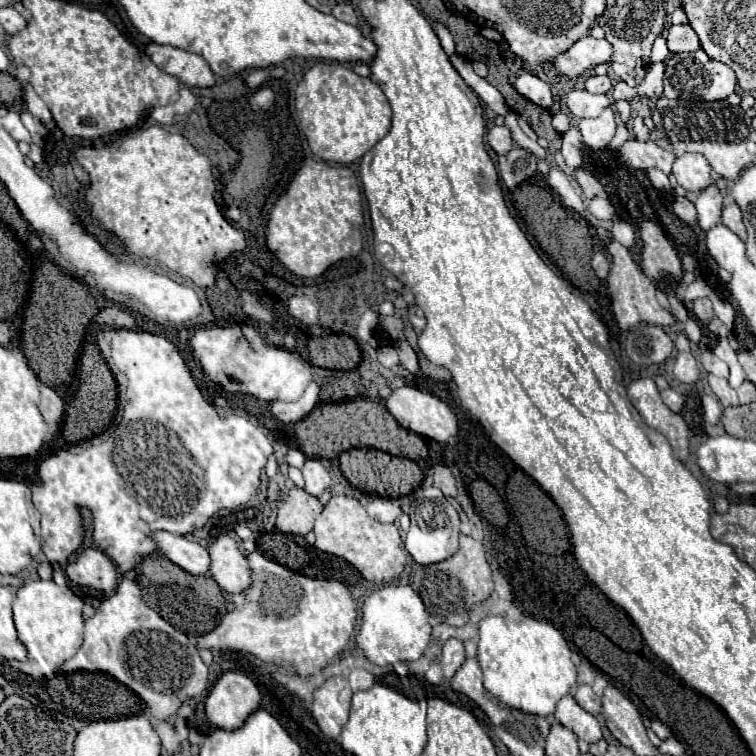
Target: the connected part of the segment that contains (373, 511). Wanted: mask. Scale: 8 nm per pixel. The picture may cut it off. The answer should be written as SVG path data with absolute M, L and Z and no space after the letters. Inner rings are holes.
M374 496L366 509L368 509L368 515L372 519L384 521L384 523L396 521L396 517L402 513L399 499L389 497Z

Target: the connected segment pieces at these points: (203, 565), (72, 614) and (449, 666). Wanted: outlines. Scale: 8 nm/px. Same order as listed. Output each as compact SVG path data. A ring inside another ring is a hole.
M152 531L150 537L156 543L158 551L172 563L176 563L178 567L192 575L206 575L210 565L206 547L198 545L196 541L190 541L188 537L174 535L168 531Z
M28 581L18 589L14 601L14 623L18 629L20 641L28 647L28 665L20 669L34 671L34 677L48 677L60 669L60 665L70 659L82 645L84 620L82 610L84 600L76 597L68 587L60 587L54 581Z
M448 639L442 647L442 659L440 659L440 665L442 665L442 673L444 673L444 681L448 683L454 673L460 669L460 665L464 663L464 645L462 641L458 639Z

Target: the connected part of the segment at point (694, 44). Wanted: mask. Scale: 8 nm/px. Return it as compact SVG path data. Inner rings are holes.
M672 25L668 29L668 49L670 53L684 53L684 51L696 51L700 49L700 41L696 33L692 33L692 27L686 25Z

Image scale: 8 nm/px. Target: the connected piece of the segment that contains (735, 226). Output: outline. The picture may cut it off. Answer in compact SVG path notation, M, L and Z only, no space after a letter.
M728 203L724 209L722 209L722 223L732 229L742 241L746 239L746 227L744 227L744 221L742 221L742 211L736 203Z

